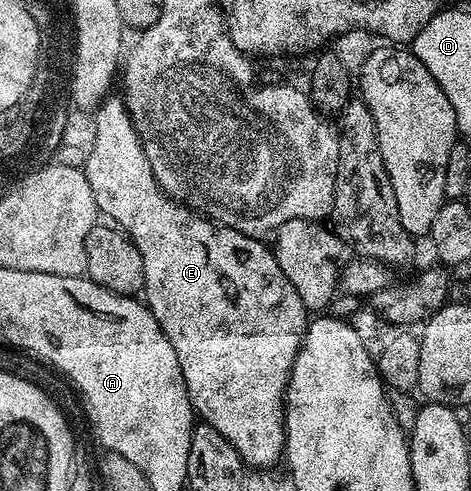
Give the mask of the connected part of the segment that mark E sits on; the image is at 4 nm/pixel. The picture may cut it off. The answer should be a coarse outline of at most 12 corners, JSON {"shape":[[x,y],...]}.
{"shape":[[128,103],[83,172],[142,256],[193,411],[284,445],[310,311],[259,237],[156,183]]}

